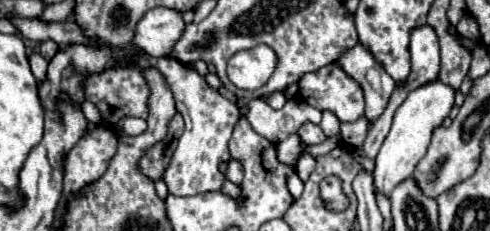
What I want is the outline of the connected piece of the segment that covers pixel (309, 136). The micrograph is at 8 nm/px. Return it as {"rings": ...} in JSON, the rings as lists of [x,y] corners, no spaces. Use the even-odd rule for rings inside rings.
{"rings":[[[312,122],[302,124],[302,126],[298,128],[296,134],[300,136],[300,142],[302,142],[302,144],[320,144],[320,142],[326,140],[322,128],[316,126],[316,124],[312,124]]]}

